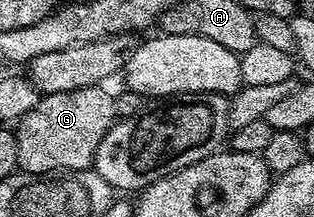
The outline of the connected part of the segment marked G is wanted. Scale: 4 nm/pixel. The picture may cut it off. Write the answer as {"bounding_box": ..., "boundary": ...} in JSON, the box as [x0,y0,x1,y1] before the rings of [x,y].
{"bounding_box":[16,85,116,174],"boundary":[[[105,85],[76,88],[72,92],[56,92],[39,97],[36,108],[25,114],[16,124],[20,158],[18,170],[24,174],[52,174],[68,170],[89,170],[94,165],[96,148],[100,140],[110,131],[116,119],[114,116],[114,94],[106,91]]]}

